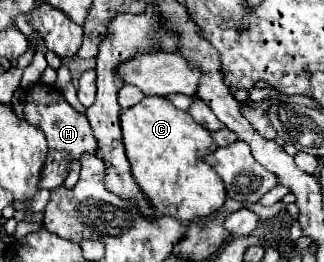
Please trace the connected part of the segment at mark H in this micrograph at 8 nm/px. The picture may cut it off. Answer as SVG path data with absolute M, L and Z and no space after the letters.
M35 85L33 89L29 89L25 93L27 103L25 103L25 119L31 125L37 125L47 139L47 163L43 165L43 175L39 175L39 189L55 189L59 185L63 185L67 173L69 173L69 163L73 159L79 159L81 153L95 153L97 149L97 141L93 137L91 125L87 121L85 115L77 113L63 97L63 93L59 93L55 87L49 85Z

